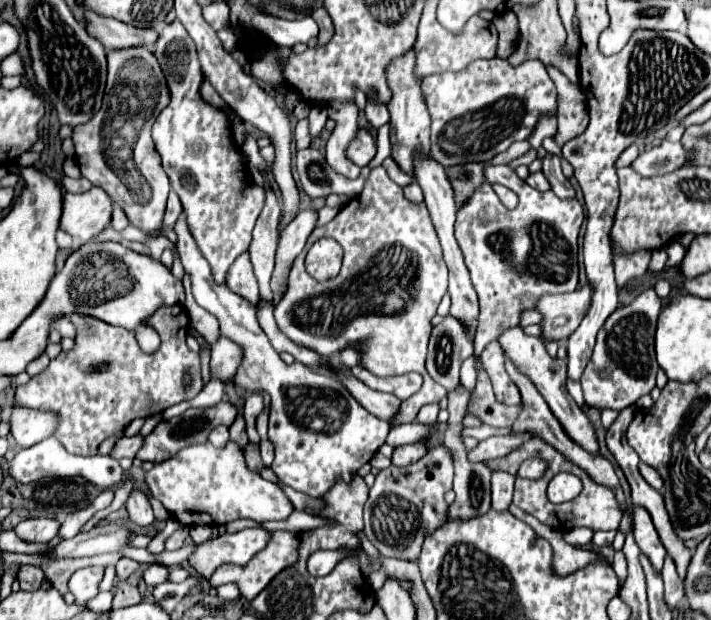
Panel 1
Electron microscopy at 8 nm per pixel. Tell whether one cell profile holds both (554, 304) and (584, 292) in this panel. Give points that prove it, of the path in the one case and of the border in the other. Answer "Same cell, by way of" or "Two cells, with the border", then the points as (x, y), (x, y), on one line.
Same cell, by way of (570, 303)

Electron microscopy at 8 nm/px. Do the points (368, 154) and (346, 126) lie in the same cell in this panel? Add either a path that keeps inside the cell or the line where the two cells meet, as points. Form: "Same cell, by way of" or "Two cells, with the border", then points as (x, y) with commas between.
Two cells, with the border (359, 127), (357, 136), (346, 147), (345, 156), (350, 161), (353, 161), (354, 165), (362, 169)

